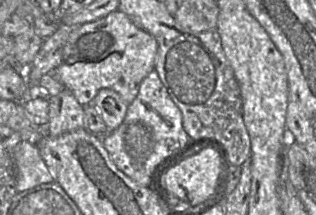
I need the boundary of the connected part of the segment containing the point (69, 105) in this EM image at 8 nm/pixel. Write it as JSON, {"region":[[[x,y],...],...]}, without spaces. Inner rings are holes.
{"region":[[[64,89],[61,93],[51,96],[49,102],[49,121],[47,123],[50,136],[59,136],[79,129],[85,129],[84,106],[79,104],[74,95]]]}

